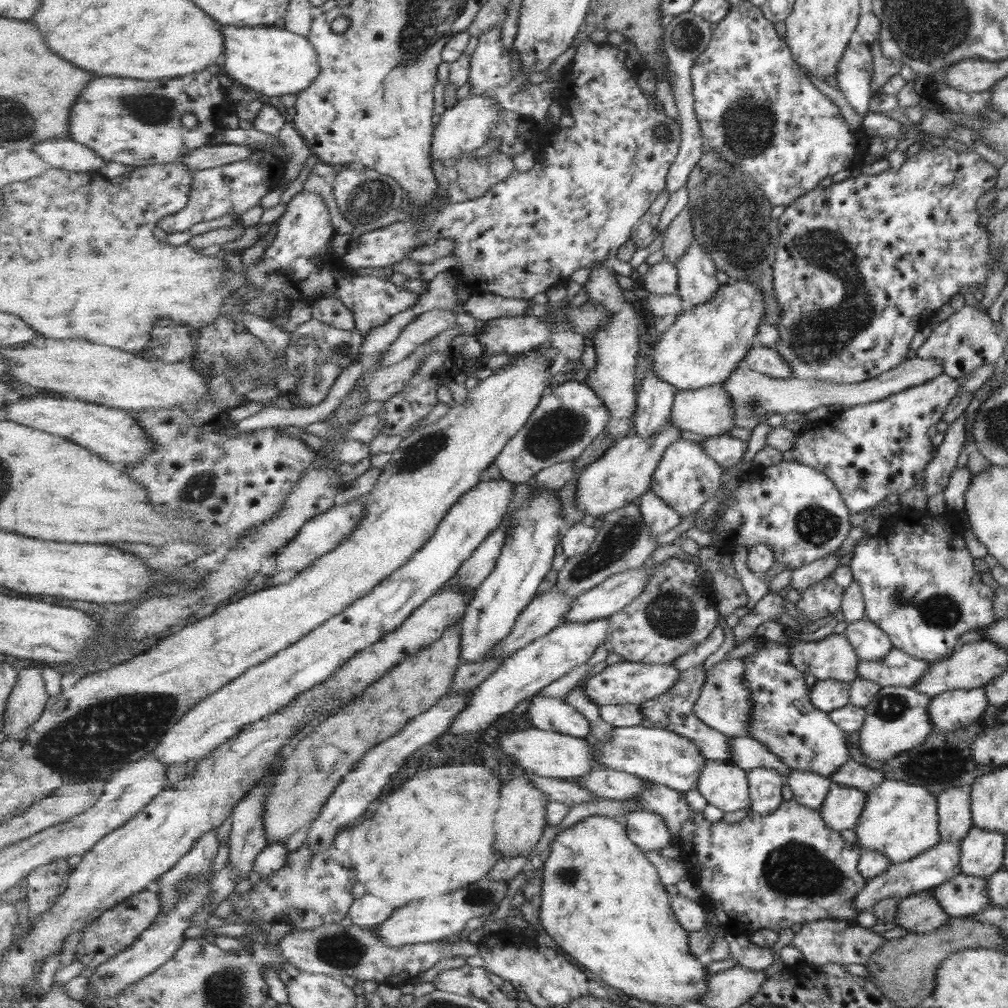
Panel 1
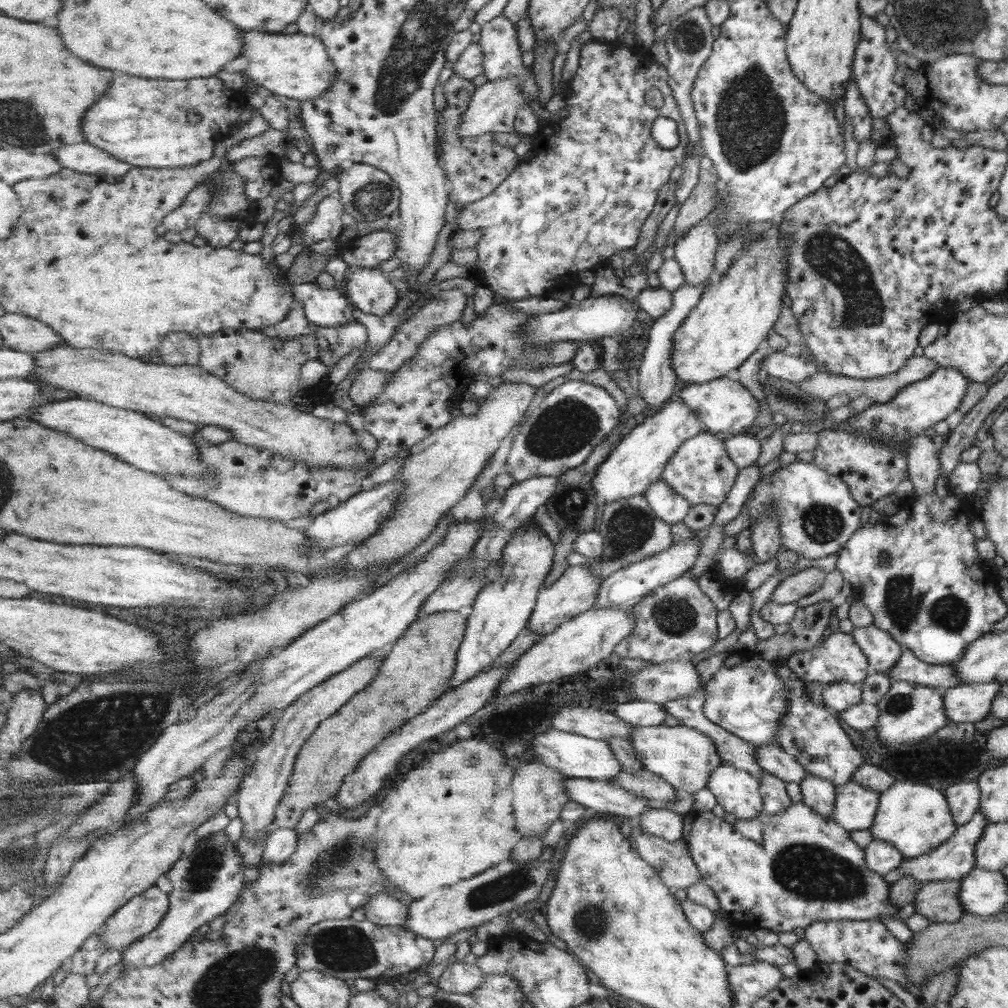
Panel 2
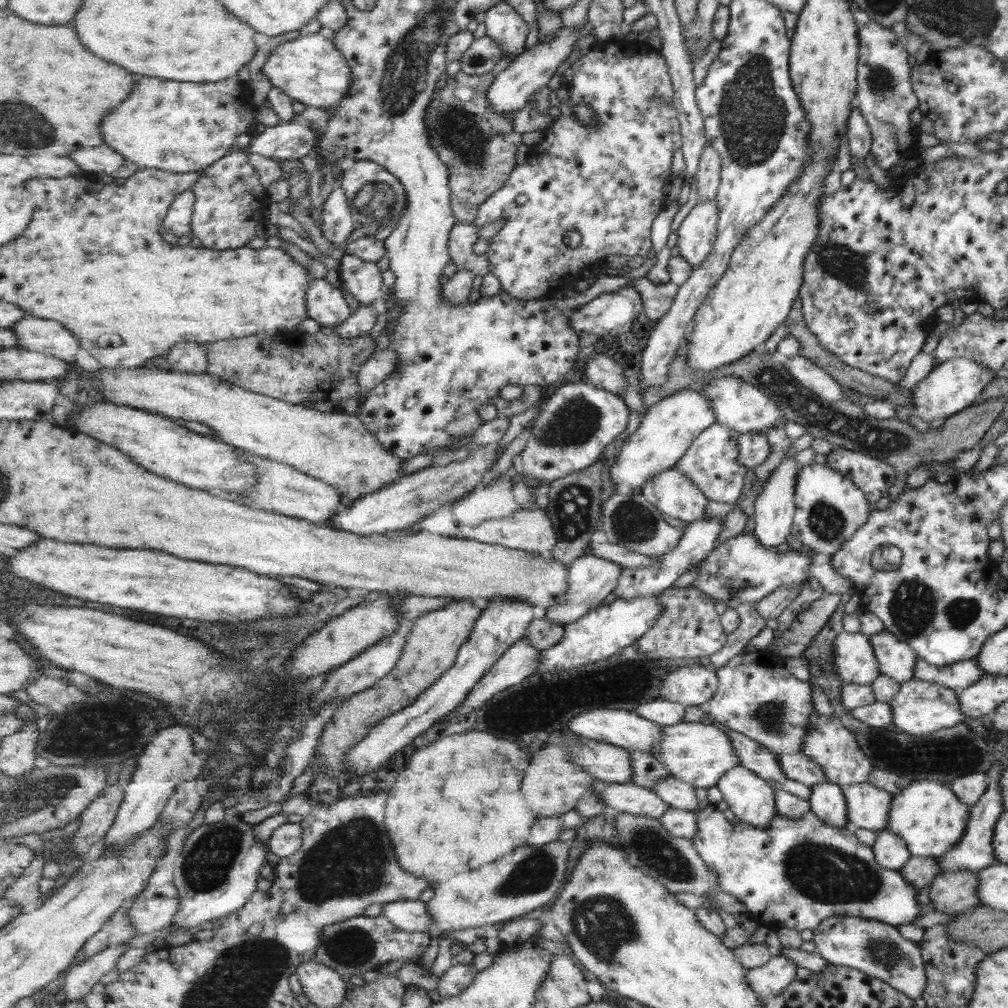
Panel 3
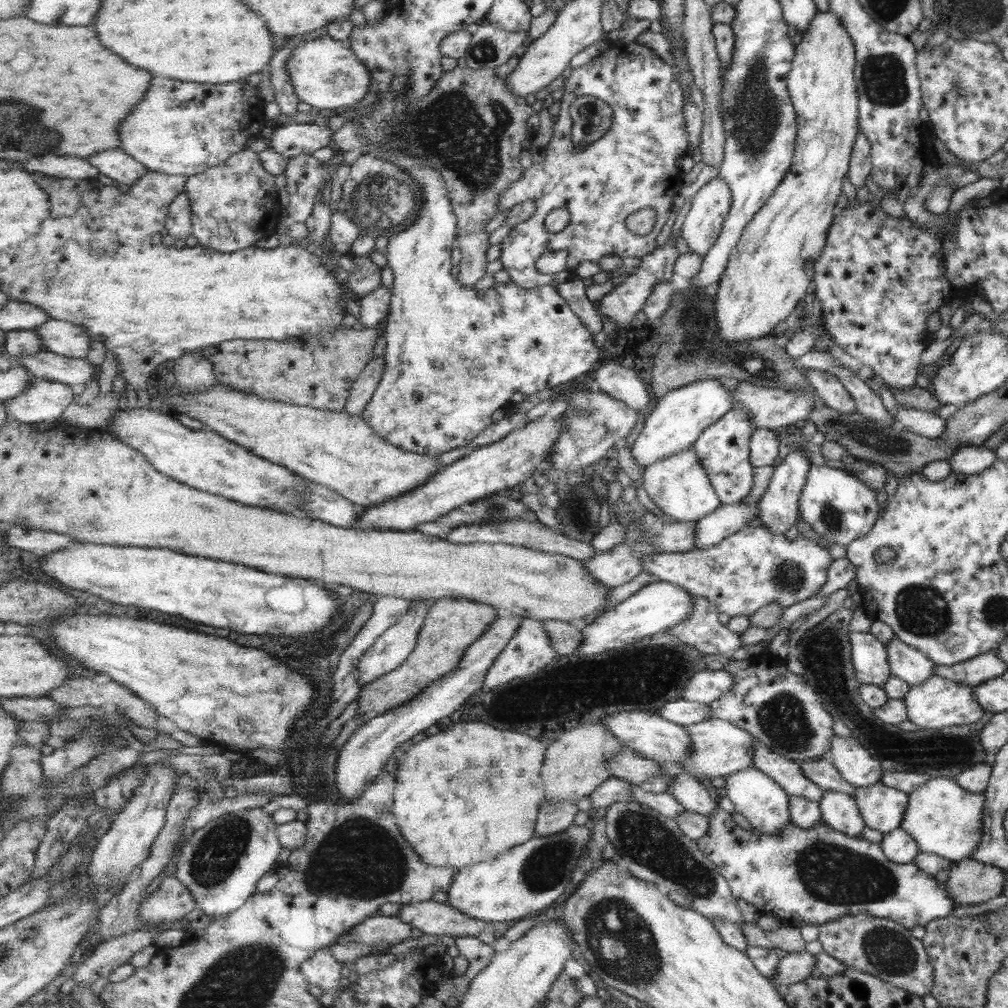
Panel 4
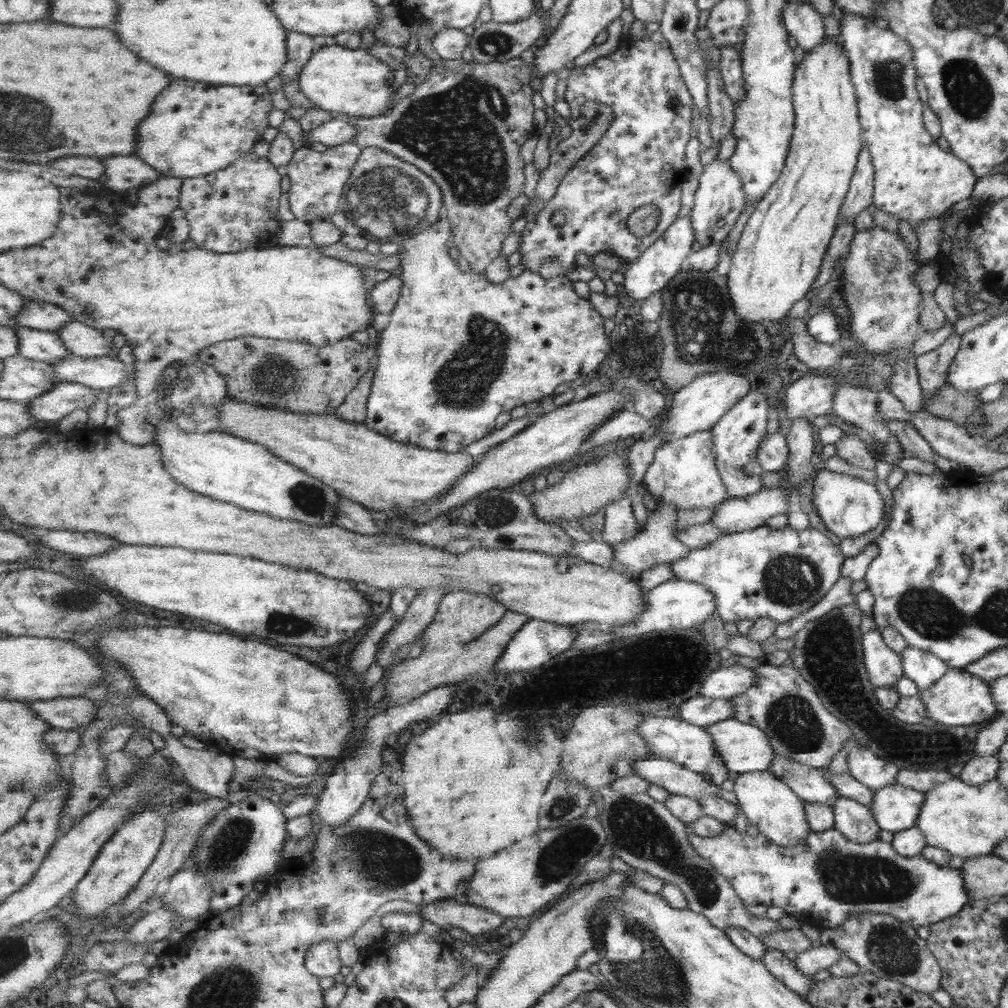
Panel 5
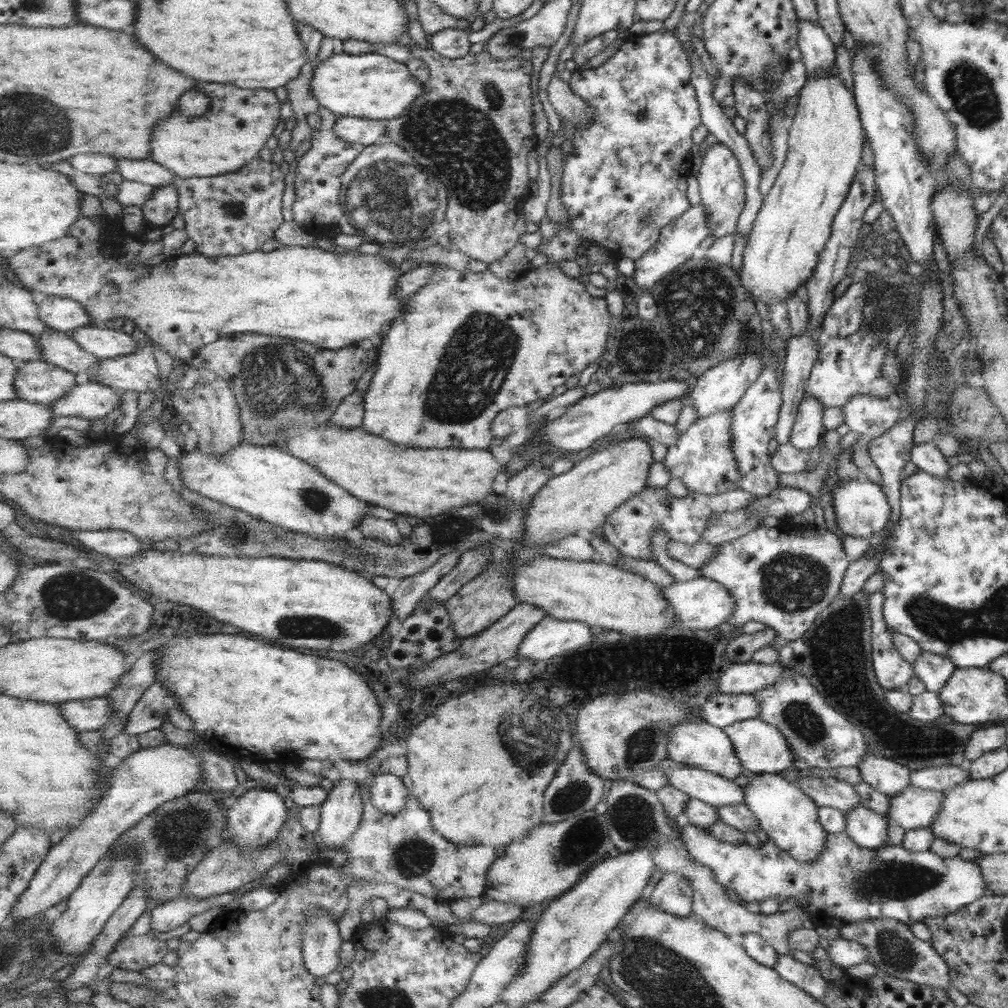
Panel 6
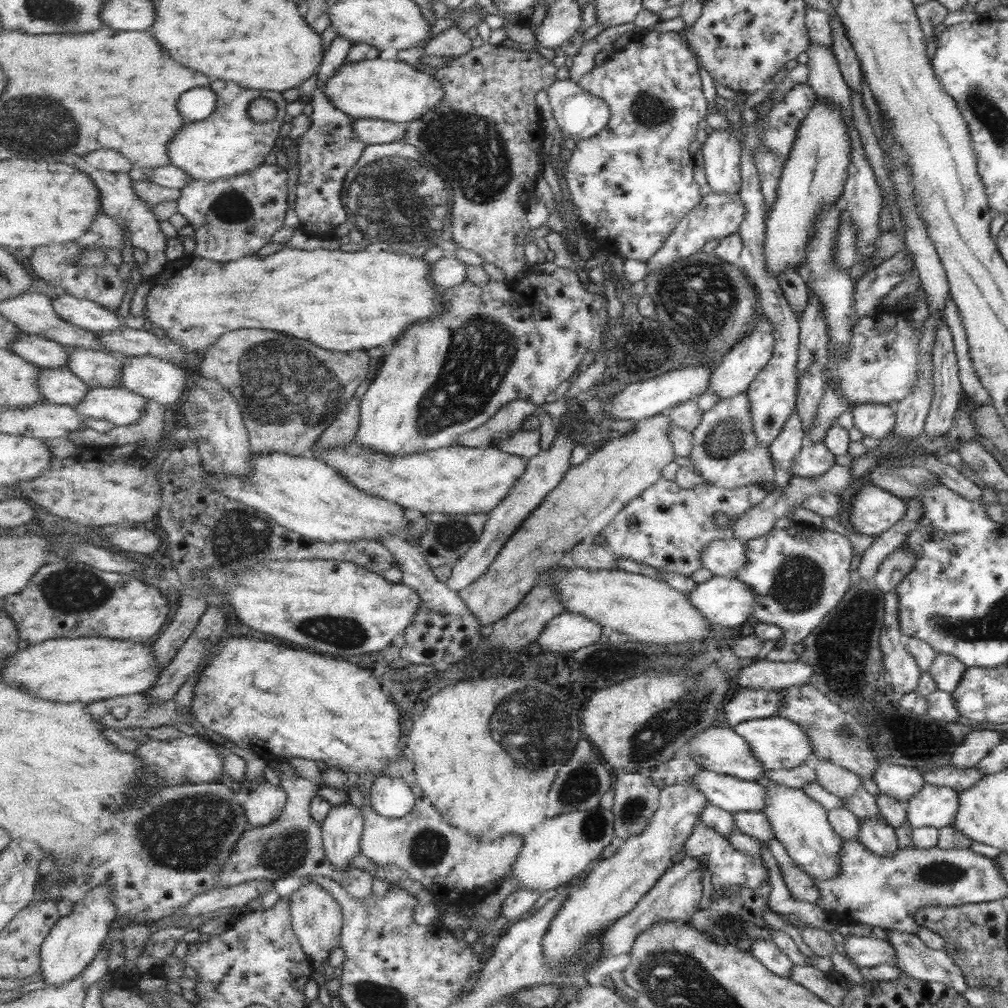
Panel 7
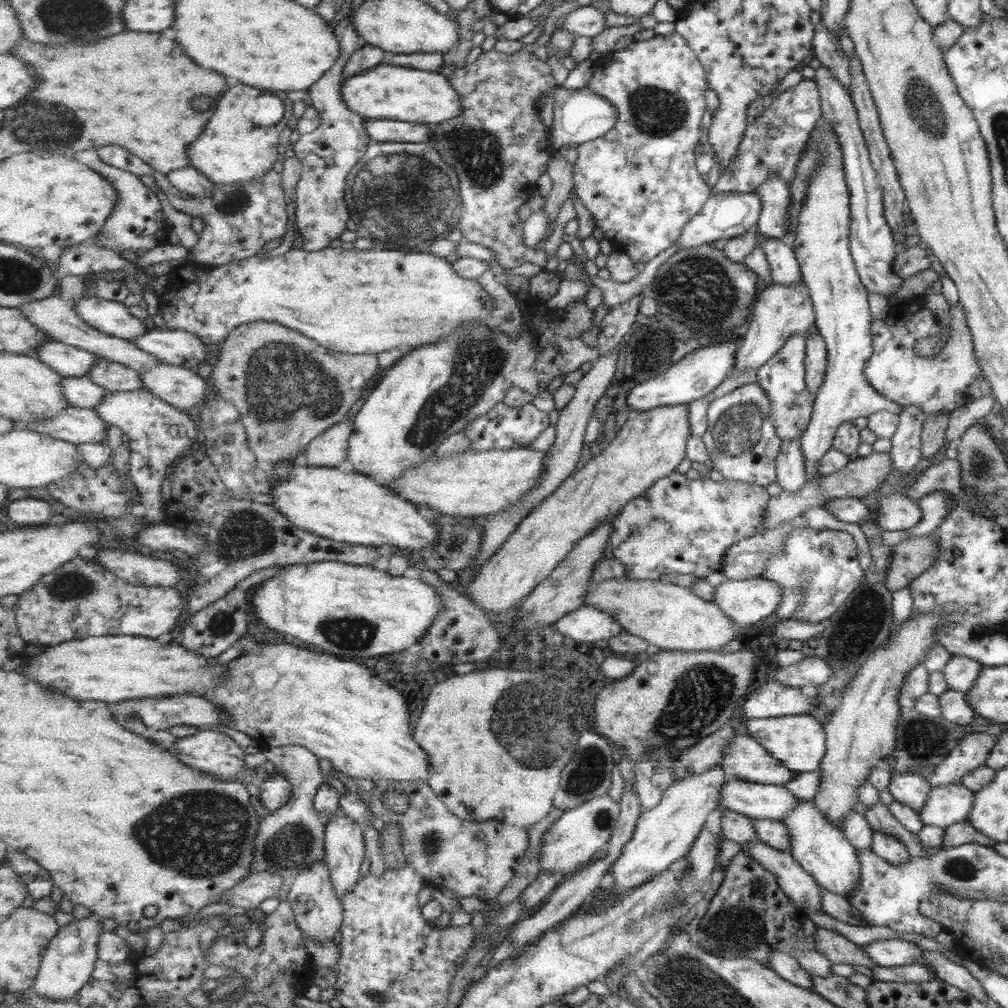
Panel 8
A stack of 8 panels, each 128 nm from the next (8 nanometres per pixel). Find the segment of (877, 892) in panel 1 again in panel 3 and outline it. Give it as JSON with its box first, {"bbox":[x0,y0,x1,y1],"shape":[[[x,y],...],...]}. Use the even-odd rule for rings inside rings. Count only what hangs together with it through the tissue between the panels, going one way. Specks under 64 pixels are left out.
{"bbox":[934,763,1007,873],"shape":[[[994,763],[987,770],[989,771],[989,784],[986,785],[985,792],[977,799],[977,802],[968,808],[968,821],[961,838],[947,852],[934,856],[940,872],[971,870],[976,873],[978,870],[998,862],[992,853],[992,836],[994,824],[1003,812],[1002,794],[1000,794],[998,780],[1005,768],[1007,768],[1006,765],[1002,763]]]}

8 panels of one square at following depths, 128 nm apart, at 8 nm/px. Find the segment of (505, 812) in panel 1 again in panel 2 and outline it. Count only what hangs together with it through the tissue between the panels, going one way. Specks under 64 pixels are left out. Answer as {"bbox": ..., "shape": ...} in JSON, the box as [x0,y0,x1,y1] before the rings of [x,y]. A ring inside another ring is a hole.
{"bbox":[513,761,570,837],"shape":[[[536,761],[517,769],[513,782],[516,807],[516,828],[520,828],[523,837],[544,836],[551,824],[561,816],[561,811],[570,800],[566,782],[570,777],[559,773],[557,769]]]}

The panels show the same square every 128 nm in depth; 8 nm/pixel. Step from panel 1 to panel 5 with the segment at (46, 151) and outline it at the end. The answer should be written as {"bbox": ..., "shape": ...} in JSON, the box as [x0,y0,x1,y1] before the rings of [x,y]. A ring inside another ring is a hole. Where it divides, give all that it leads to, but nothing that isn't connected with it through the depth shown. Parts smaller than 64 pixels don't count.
{"bbox":[102,155,161,194],"shape":[[[111,155],[102,159],[107,181],[105,188],[115,194],[136,190],[142,185],[155,182],[161,175],[154,166],[147,164],[138,155]]]}

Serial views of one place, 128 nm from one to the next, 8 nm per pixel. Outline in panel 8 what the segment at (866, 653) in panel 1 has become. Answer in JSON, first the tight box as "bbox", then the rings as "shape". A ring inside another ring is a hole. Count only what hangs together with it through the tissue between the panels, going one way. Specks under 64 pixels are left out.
{"bbox":[940,655,983,692],"shape":[[[953,655],[940,671],[943,674],[948,690],[965,692],[972,687],[981,667],[983,667],[982,664],[975,660]]]}

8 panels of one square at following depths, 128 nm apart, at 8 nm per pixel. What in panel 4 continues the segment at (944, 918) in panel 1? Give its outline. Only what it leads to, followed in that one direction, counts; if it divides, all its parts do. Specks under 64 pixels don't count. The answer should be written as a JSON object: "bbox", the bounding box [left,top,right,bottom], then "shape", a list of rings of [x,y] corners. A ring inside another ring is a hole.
{"bbox":[943,857,1004,906],"shape":[[[965,857],[950,863],[943,883],[956,906],[979,904],[1000,894],[1004,869]]]}

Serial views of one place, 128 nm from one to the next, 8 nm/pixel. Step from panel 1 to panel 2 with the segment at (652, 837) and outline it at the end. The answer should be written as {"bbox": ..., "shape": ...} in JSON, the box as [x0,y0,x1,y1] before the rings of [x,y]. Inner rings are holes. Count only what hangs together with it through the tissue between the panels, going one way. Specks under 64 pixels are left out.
{"bbox":[640,809,683,842],"shape":[[[651,809],[640,814],[640,826],[645,832],[675,842],[683,836],[683,815],[667,809]]]}

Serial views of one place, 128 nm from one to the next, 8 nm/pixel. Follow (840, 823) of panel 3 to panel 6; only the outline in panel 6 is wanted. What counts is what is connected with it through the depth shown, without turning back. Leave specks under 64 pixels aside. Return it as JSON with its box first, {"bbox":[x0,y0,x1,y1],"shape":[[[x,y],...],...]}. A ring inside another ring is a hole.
{"bbox":[844,806,887,850],"shape":[[[856,806],[844,813],[844,833],[857,846],[875,850],[887,845],[886,820],[876,812]]]}

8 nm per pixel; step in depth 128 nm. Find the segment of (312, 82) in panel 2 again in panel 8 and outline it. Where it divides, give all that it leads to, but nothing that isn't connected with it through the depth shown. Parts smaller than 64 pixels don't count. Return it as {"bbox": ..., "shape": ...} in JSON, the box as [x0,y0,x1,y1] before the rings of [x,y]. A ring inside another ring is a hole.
{"bbox":[341,64,464,125],"shape":[[[379,64],[377,68],[355,74],[349,80],[342,82],[341,94],[347,106],[353,109],[353,112],[369,119],[389,119],[401,120],[405,122],[431,125],[448,121],[455,118],[464,111],[463,100],[456,88],[453,88],[452,82],[447,76],[433,71],[425,71],[411,67],[394,66],[394,64]]]}

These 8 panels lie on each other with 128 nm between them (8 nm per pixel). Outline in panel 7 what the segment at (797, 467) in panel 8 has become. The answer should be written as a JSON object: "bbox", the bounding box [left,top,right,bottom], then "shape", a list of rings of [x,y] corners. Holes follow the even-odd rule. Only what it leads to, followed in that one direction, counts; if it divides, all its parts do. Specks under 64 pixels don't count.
{"bbox":[768,413,806,477],"shape":[[[796,413],[789,415],[779,434],[768,446],[770,458],[777,462],[781,470],[789,473],[790,477],[794,475],[790,472],[791,459],[799,452],[803,443],[806,443],[805,433],[800,428],[800,420]]]}

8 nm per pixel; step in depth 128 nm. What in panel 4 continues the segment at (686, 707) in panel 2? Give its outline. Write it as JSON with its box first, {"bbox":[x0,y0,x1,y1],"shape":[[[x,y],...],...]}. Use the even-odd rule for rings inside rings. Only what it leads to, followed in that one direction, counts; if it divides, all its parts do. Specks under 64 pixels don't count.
{"bbox":[752,741,823,801],"shape":[[[759,741],[752,746],[752,765],[752,768],[775,781],[788,795],[813,801],[821,798],[823,790],[803,776],[797,761],[771,752]]]}

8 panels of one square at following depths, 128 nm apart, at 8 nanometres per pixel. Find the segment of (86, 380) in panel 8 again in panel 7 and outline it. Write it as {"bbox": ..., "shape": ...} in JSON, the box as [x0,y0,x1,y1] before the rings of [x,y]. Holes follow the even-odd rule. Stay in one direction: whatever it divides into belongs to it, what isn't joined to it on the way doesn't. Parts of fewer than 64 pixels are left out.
{"bbox":[38,367,91,405],"shape":[[[67,367],[42,368],[38,384],[49,402],[62,405],[79,404],[91,390]]]}

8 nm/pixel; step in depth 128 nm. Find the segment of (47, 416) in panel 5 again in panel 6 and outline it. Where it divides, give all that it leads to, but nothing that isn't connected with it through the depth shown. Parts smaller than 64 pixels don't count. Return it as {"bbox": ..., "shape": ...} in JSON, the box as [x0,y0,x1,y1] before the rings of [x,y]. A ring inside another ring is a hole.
{"bbox":[52,381,121,419],"shape":[[[80,381],[73,392],[52,403],[56,416],[76,416],[91,419],[104,418],[121,404],[121,397],[111,386]]]}

